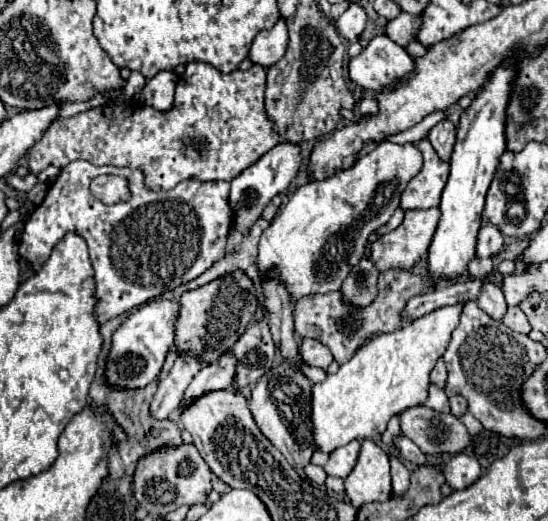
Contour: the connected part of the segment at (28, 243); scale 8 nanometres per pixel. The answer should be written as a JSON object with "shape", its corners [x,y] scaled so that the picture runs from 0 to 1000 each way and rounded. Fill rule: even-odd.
{"shape":[[[137,307],[126,311],[108,342],[93,349],[82,384],[75,395],[64,399],[64,407],[46,426],[46,441],[38,449],[35,464],[35,495],[42,495],[53,507],[57,522],[71,522],[78,507],[89,499],[97,476],[122,453],[141,449],[148,453],[166,488],[170,518],[173,518],[173,610],[181,622],[199,618],[203,610],[261,587],[265,580],[294,568],[297,560],[308,560],[330,545],[341,545],[345,537],[367,530],[378,514],[385,514],[389,503],[411,491],[411,472],[418,457],[422,438],[422,399],[414,395],[414,372],[418,372],[418,349],[367,349],[367,345],[334,345],[308,369],[279,369],[261,349],[261,330],[243,322],[214,322],[214,319],[173,319],[159,307]],[[184,334],[210,334],[224,338],[235,353],[239,380],[232,388],[214,392],[188,392],[181,380],[166,372],[166,345]]]}

